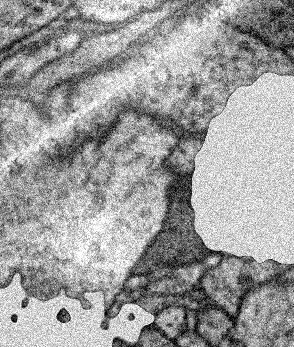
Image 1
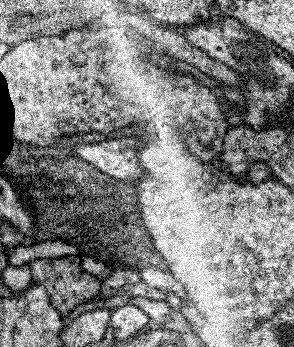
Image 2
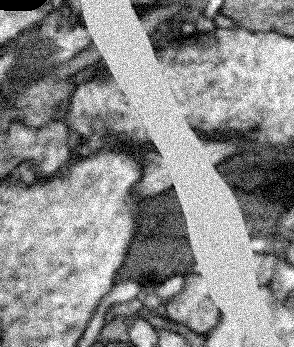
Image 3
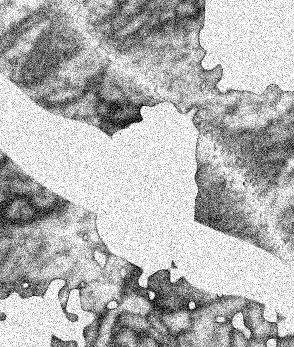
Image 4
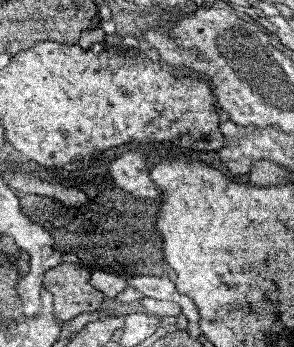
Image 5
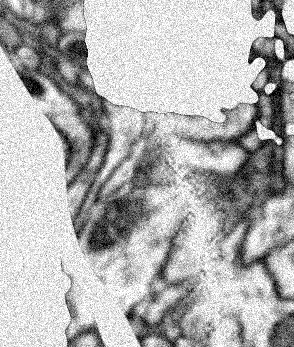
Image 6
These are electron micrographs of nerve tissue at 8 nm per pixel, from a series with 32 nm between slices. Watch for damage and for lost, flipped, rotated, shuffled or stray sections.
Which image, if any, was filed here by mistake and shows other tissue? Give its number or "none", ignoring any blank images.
6

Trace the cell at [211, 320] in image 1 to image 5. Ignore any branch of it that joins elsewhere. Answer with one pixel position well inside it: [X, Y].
[90, 340]

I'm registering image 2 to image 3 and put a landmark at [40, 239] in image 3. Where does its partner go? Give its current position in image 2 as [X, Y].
[238, 239]

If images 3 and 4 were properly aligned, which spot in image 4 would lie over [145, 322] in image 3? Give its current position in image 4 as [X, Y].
[156, 345]

